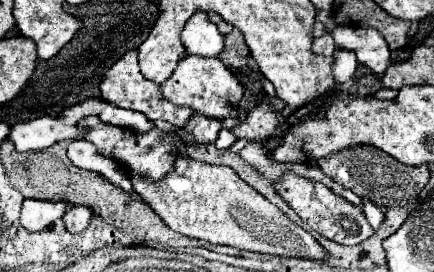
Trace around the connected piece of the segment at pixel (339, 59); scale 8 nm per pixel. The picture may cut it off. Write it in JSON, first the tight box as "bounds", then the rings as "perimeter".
{"bounds":[334,50,358,82],"perimeter":[[[338,50],[334,56],[334,78],[340,82],[350,82],[354,78],[354,72],[358,68],[358,60],[354,52]]]}

